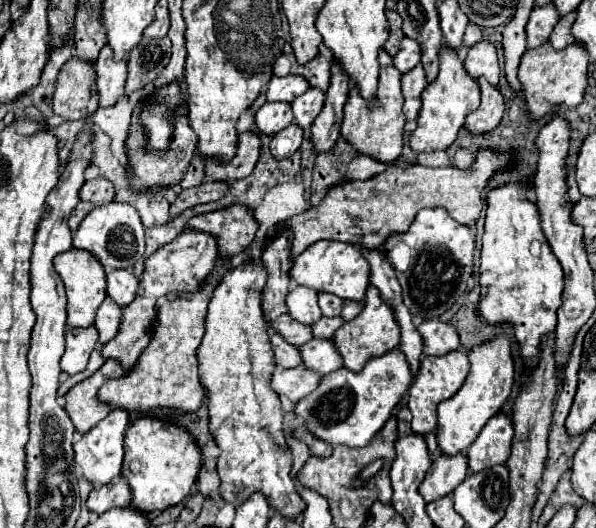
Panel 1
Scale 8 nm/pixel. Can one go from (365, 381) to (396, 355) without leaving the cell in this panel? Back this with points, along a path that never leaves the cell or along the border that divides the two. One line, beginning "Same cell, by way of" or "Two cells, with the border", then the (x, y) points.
Same cell, by way of (365, 379)

